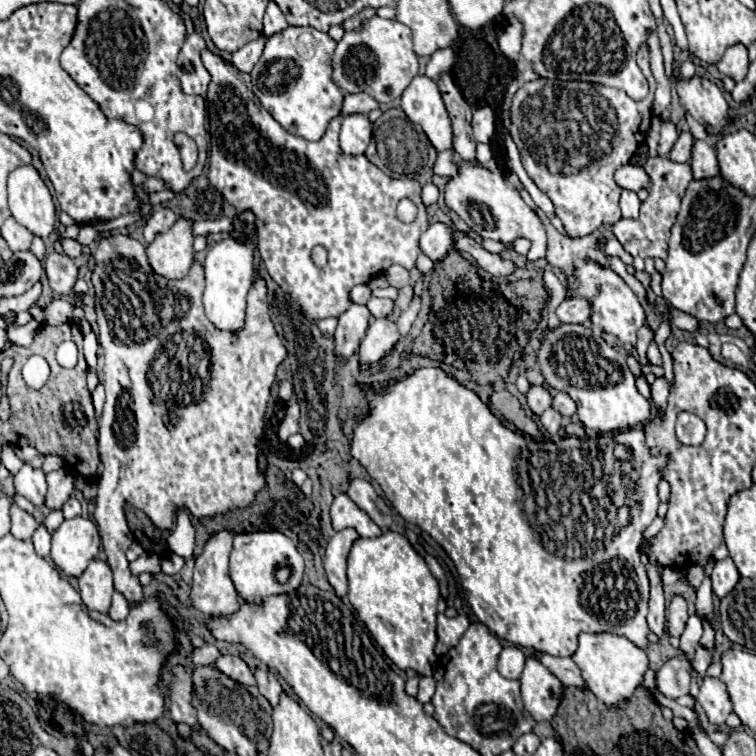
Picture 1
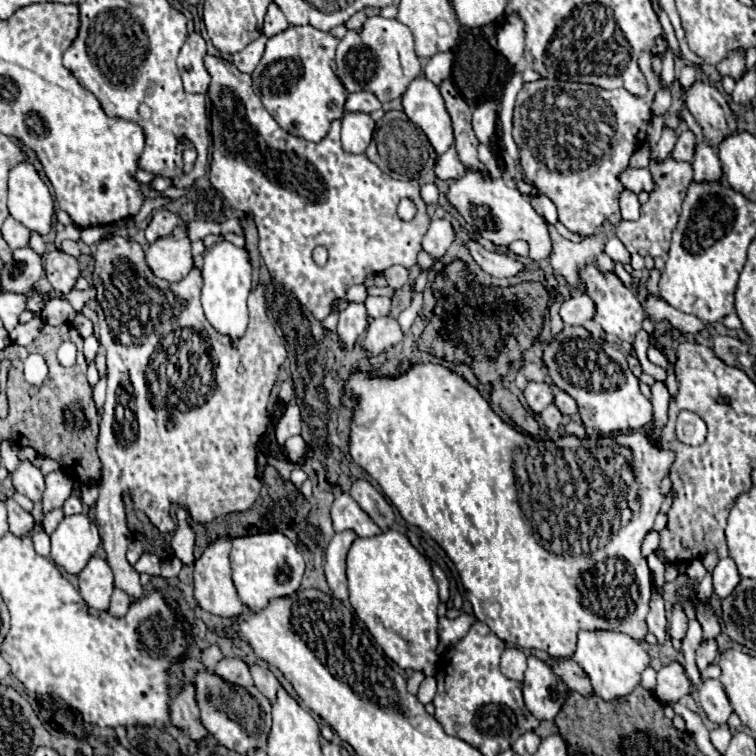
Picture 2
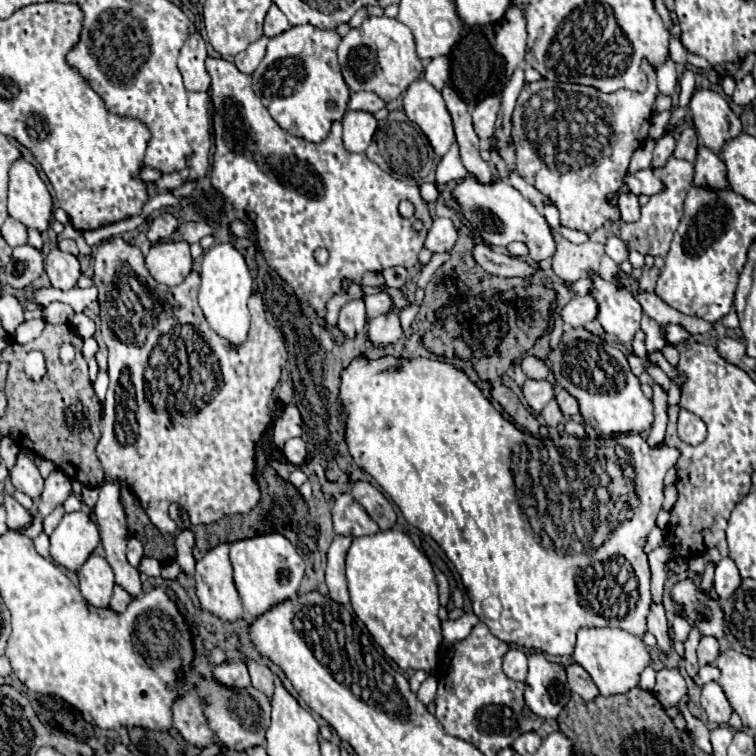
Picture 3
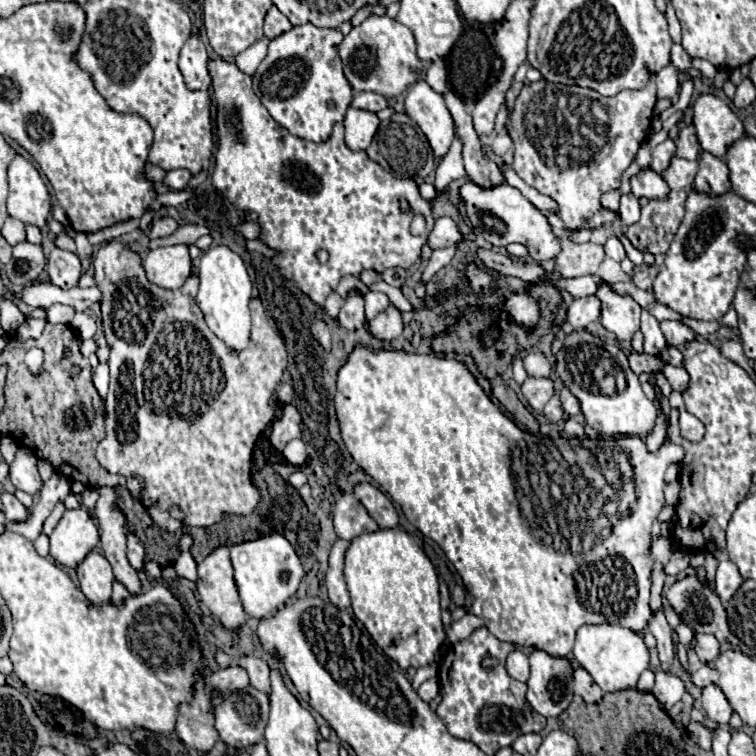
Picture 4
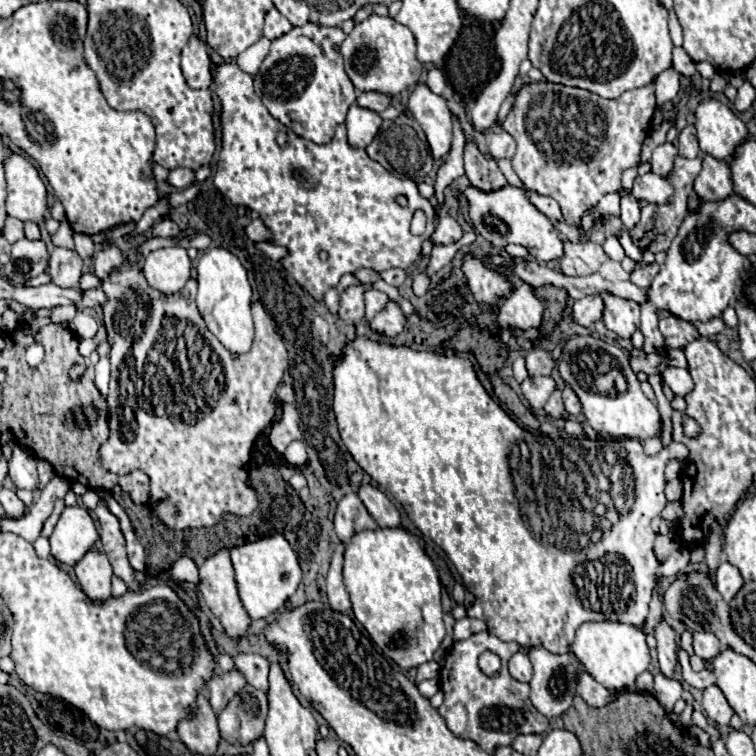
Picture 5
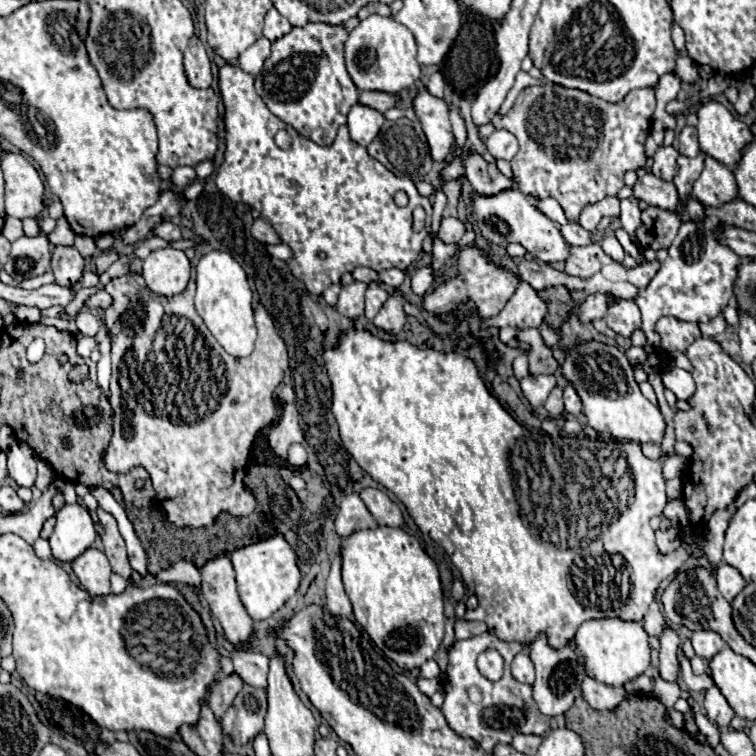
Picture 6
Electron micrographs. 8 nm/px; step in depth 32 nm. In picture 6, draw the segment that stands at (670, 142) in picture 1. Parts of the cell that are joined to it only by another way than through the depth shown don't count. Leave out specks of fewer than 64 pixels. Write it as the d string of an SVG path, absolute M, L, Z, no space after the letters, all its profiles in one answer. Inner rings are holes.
M660 146L652 158L652 174L660 176L662 180L672 180L672 176L676 174L678 150L674 150L672 146Z

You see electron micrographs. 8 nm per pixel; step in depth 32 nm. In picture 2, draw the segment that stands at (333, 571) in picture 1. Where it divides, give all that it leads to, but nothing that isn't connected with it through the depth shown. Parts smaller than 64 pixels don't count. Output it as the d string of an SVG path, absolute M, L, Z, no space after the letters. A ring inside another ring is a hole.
M344 530L334 534L334 538L330 540L328 548L326 548L326 580L332 588L332 594L342 600L348 602L348 582L346 582L346 554L352 546L356 538L356 532L352 530Z

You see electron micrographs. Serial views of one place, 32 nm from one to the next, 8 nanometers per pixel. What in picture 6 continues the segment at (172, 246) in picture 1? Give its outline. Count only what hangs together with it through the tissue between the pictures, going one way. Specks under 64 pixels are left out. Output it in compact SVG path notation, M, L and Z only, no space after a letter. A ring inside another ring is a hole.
M164 248L154 250L144 260L142 276L146 278L148 288L162 296L180 294L188 280L190 280L190 260L186 258L184 250L178 248Z

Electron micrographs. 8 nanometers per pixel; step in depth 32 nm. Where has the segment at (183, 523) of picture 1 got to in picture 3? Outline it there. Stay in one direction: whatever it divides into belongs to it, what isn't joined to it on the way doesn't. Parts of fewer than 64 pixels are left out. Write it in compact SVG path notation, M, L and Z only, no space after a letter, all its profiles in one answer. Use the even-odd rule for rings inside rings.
M184 528L178 532L178 536L174 538L176 548L176 560L180 562L182 572L186 572L188 576L194 576L194 556L192 549L194 546L194 534Z

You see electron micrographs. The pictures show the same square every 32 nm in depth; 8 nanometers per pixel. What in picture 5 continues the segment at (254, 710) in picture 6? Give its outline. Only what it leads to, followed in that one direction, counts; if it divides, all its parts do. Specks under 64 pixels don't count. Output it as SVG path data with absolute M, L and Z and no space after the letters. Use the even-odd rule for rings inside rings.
M246 686L226 704L224 710L218 712L216 718L220 736L234 746L248 746L262 736L266 716L266 694L252 686Z

